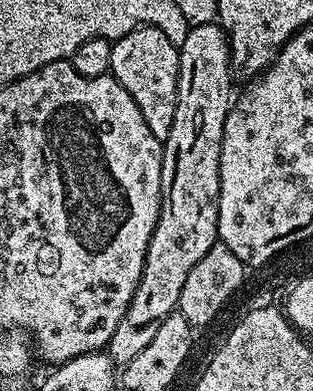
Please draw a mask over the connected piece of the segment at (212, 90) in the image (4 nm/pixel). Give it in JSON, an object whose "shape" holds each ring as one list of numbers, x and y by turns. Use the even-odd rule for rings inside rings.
{"shape":[[219,24,193,25,189,28,186,39,178,47,180,66,178,67,178,95,174,123,170,127,170,135,162,143,162,187,160,188,160,214,154,227,154,235,148,244,146,261,142,267,142,277,138,279,138,287,134,291,134,299,130,299,130,307,126,307,126,315,118,323,114,335,110,335,110,343,106,350,113,366,123,367,130,363,147,347,158,332,162,319,177,312,182,287,186,284,186,275,190,275,190,267,210,251,210,247,218,240,216,224,218,223,218,195,220,194,220,144,224,138,224,124,230,108,232,93,232,56,228,50,228,37]]}

